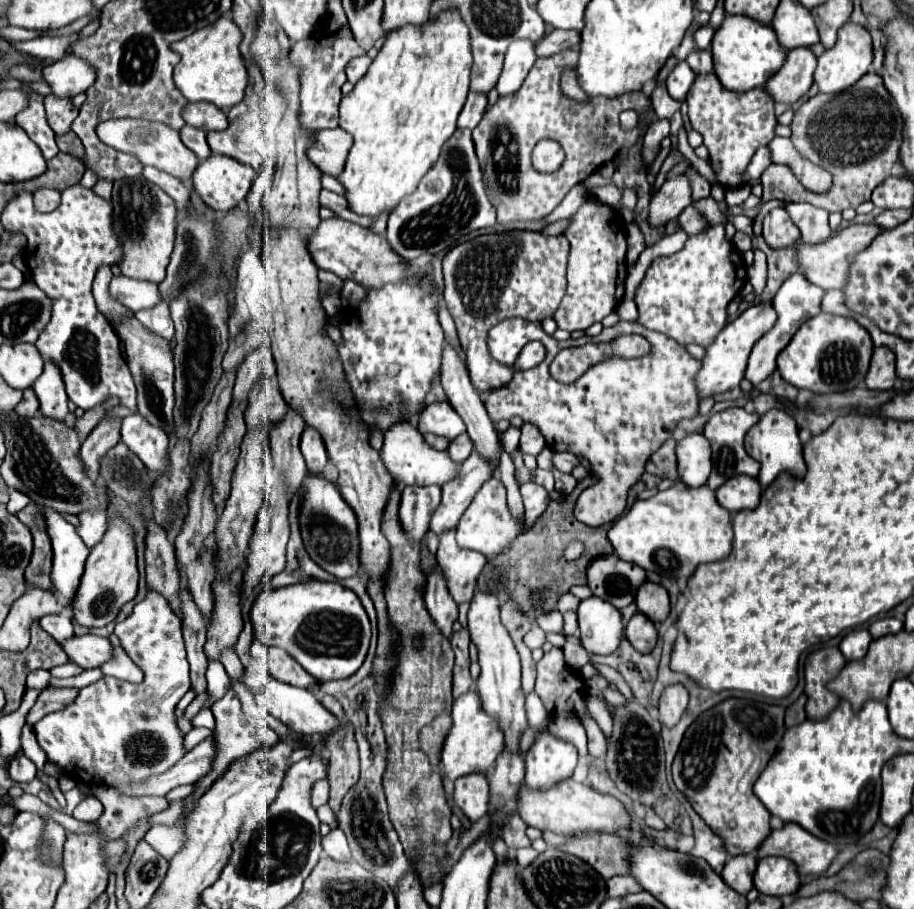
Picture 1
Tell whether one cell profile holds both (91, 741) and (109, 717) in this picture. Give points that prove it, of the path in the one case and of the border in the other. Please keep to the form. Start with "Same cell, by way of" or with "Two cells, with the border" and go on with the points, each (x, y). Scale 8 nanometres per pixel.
Same cell, by way of (104, 743)

